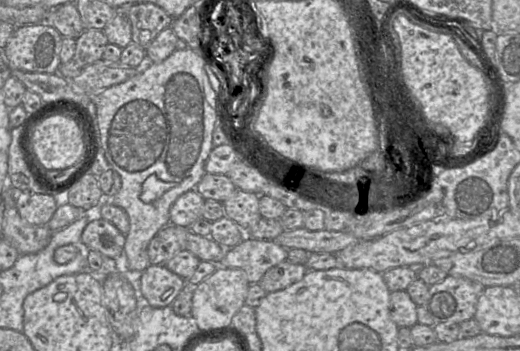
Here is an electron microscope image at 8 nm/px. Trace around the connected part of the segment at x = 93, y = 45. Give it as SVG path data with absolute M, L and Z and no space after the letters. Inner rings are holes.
M85 29L76 39L73 58L61 64L58 73L66 78L74 78L88 65L102 59L108 39L101 29Z

